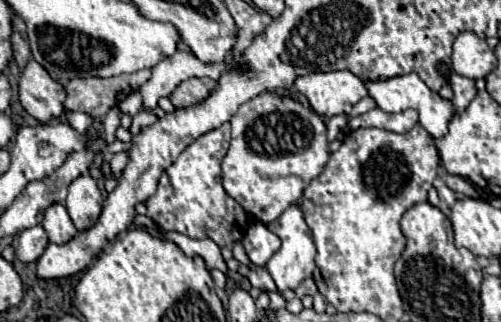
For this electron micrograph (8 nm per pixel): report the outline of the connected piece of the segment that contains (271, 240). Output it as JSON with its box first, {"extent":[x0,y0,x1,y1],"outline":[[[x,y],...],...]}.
{"extent":[243,222,281,266],"outline":[[[257,222],[257,224],[251,224],[245,234],[243,234],[243,248],[249,256],[249,260],[255,264],[255,266],[265,266],[267,260],[279,250],[281,246],[281,240],[279,236],[275,236],[265,224]]]}

